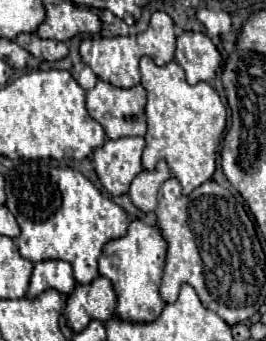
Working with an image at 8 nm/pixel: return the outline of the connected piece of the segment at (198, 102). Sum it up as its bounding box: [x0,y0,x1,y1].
[140,56,226,196]

